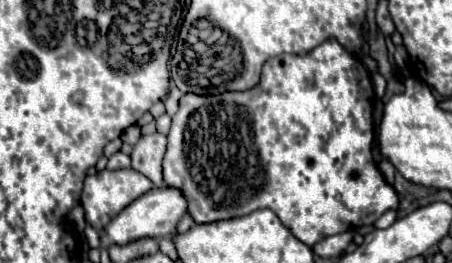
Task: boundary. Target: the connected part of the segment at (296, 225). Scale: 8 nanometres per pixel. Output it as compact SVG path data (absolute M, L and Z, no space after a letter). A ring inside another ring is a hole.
M328 38L318 44L308 54L280 54L270 58L264 68L260 82L254 88L242 92L224 92L216 96L198 96L198 94L184 94L180 98L178 112L172 116L172 126L168 132L168 148L164 154L164 182L168 186L180 186L188 198L188 212L194 216L198 224L228 220L236 216L250 214L260 208L270 208L282 224L306 246L314 246L326 236L340 234L344 230L354 230L360 226L374 224L386 210L398 206L396 190L384 180L382 172L374 164L374 120L372 120L372 100L374 100L374 84L370 78L368 68L362 60L346 50L336 38Z

